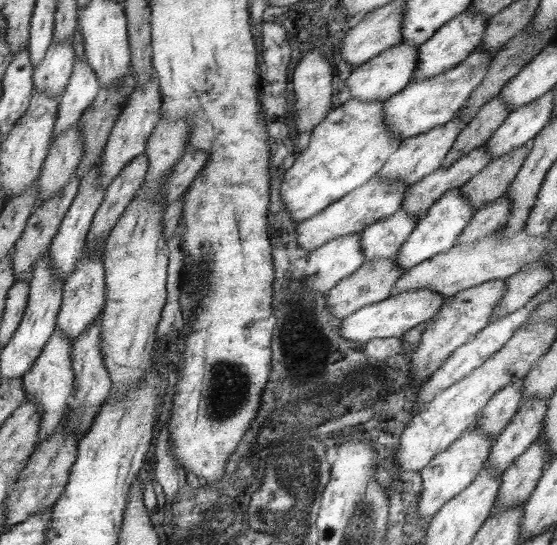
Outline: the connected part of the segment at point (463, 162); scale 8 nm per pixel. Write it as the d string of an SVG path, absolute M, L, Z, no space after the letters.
M482 146L451 164L451 167L441 166L441 169L410 186L402 209L414 214L414 218L420 218L442 194L454 188L462 188L468 180L479 174L491 159L493 158L486 146Z

